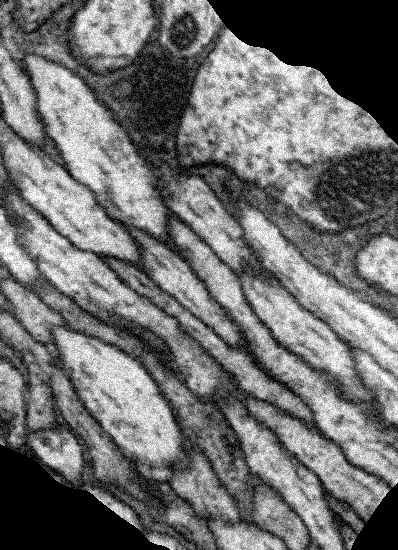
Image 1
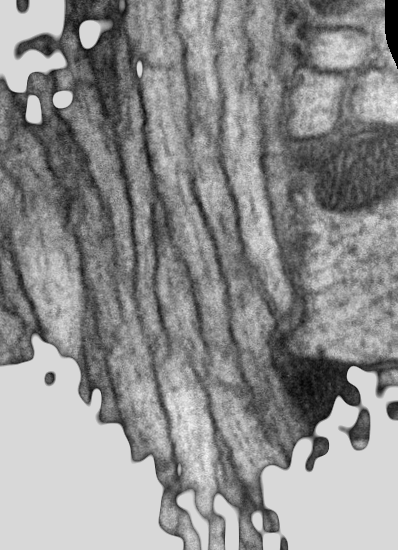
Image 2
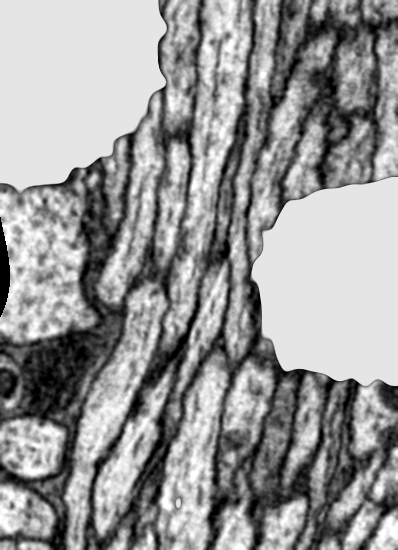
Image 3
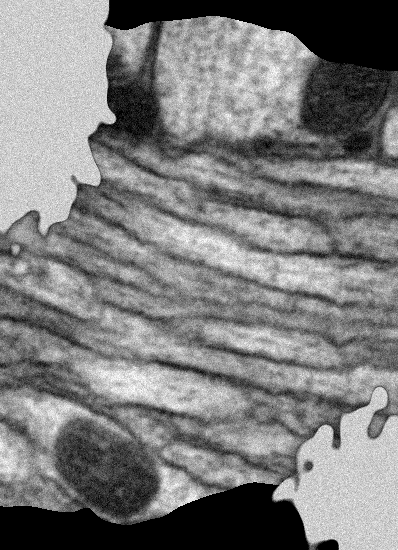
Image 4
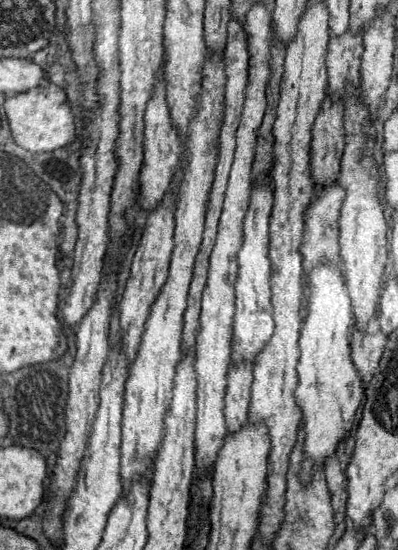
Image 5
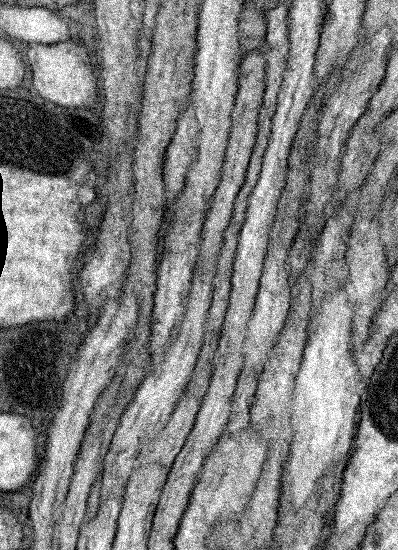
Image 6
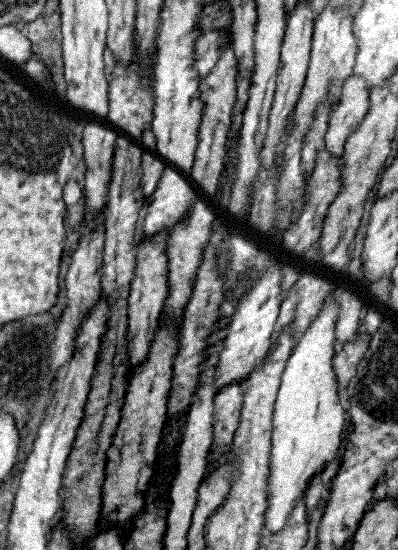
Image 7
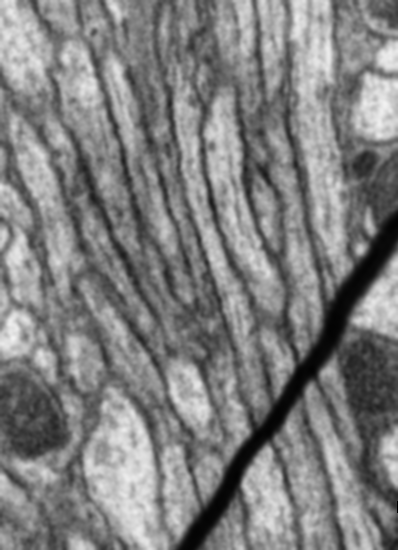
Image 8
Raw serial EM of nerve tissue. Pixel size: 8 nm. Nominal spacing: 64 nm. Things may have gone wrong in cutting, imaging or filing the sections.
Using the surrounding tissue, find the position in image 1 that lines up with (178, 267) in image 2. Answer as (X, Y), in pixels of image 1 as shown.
(185, 279)

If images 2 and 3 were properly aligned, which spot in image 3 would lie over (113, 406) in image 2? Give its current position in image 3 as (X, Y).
(280, 385)

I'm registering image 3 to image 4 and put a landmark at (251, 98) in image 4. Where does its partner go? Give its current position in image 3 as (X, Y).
(32, 235)

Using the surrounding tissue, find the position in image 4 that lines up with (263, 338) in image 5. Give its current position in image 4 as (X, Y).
(164, 329)

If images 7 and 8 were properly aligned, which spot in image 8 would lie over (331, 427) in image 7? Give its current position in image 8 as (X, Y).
(92, 466)

